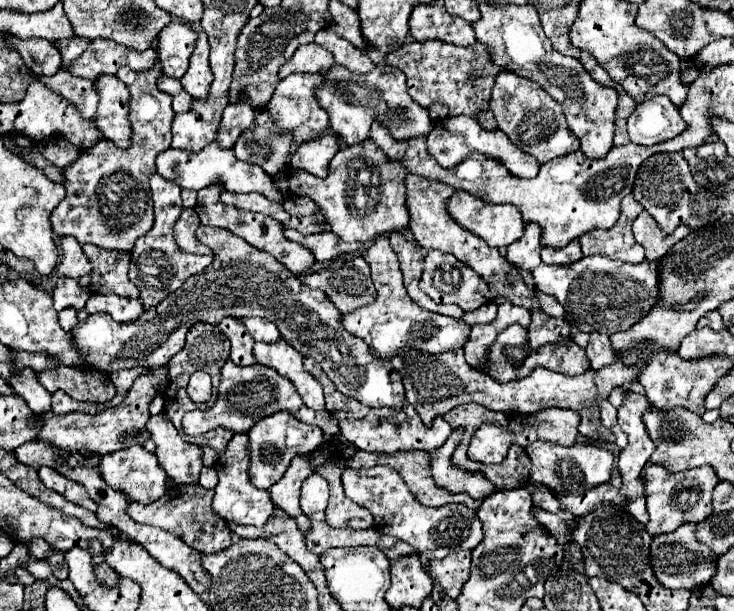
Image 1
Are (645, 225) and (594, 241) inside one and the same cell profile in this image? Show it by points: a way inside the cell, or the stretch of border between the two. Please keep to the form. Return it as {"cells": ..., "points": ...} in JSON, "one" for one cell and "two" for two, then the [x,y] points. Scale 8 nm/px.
{"cells":"two","points":[[645,210],[642,211],[639,217],[636,217],[632,225],[636,241],[645,249],[645,260]]}

